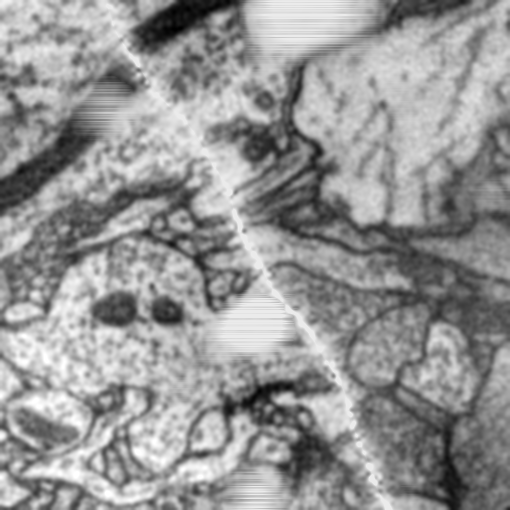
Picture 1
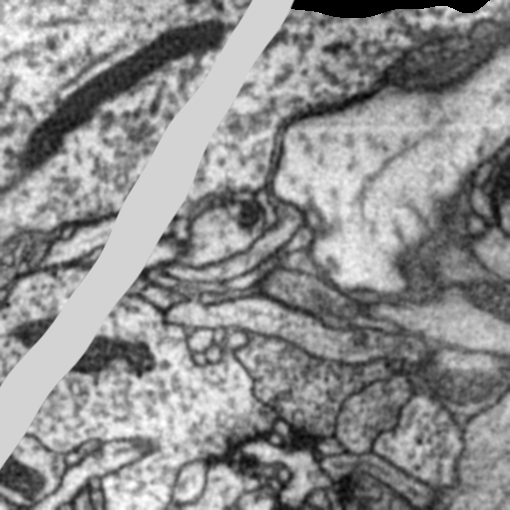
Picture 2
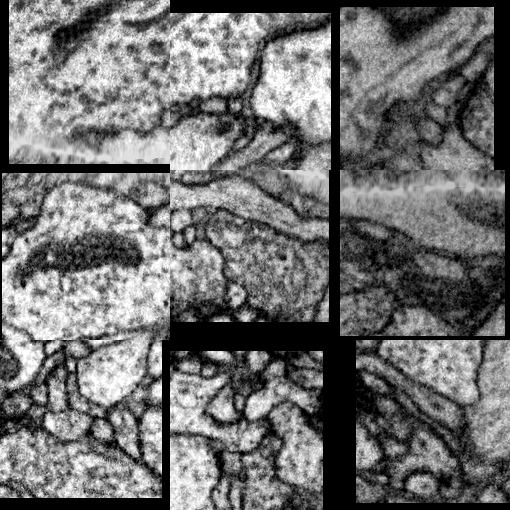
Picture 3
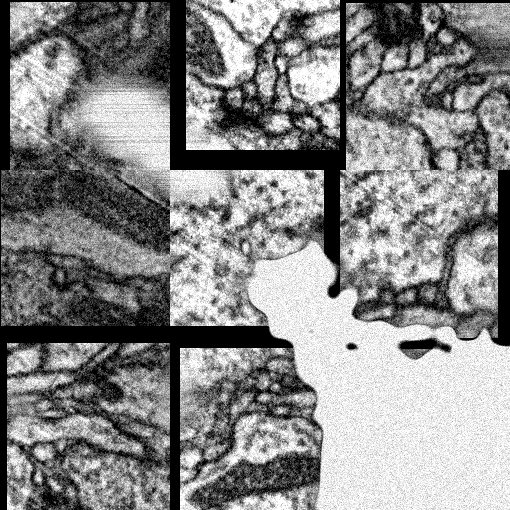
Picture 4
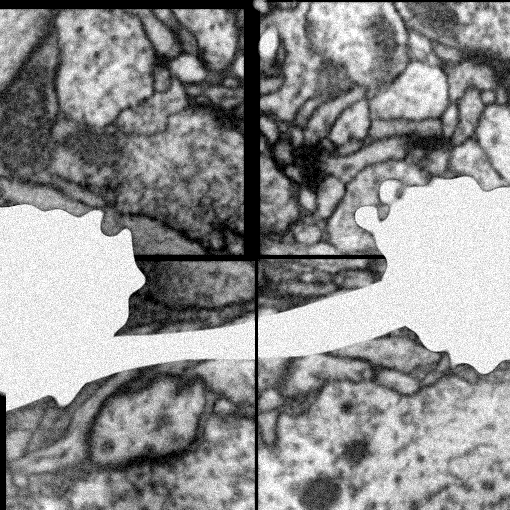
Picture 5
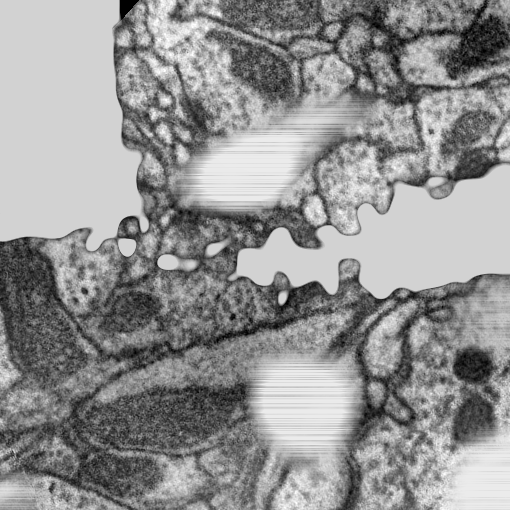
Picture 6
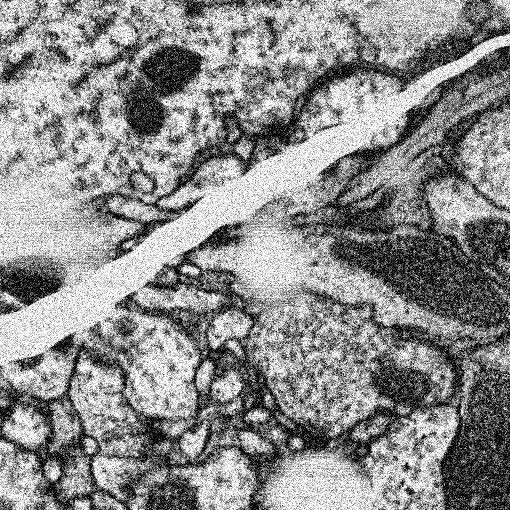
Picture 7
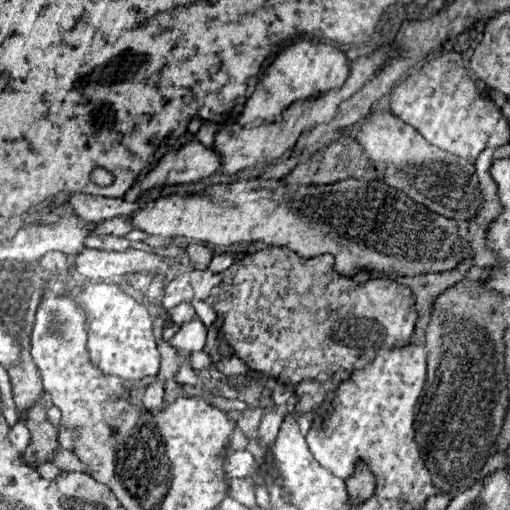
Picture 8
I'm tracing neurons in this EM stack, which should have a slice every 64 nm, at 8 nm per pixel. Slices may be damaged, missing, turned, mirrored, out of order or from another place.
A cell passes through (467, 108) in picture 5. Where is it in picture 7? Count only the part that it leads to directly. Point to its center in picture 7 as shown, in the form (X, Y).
(67, 428)

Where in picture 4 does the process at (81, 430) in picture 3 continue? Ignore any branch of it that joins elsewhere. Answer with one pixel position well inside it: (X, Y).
(276, 124)

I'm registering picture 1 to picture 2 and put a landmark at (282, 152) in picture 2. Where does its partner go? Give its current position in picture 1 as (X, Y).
(304, 85)

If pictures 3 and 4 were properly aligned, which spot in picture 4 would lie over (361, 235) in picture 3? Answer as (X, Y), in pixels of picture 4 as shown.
(37, 263)

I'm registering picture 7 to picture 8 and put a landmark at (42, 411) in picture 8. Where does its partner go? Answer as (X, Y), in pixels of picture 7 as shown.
(76, 441)

